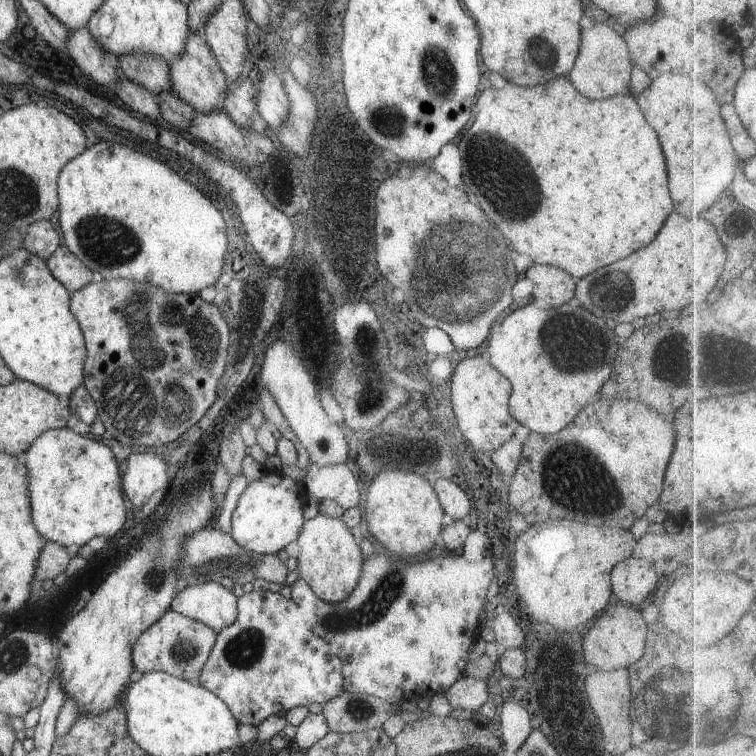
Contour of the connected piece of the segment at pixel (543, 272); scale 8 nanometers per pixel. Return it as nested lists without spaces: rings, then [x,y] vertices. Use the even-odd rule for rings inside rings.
[[[533,265],[524,274],[532,283],[532,296],[544,300],[548,308],[567,304],[575,297],[576,279],[552,265]]]

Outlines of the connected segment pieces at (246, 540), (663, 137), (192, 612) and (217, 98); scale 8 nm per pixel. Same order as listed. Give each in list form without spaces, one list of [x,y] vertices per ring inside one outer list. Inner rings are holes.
[[[267,471],[258,481],[249,482],[243,491],[231,519],[231,538],[245,550],[254,554],[274,555],[299,538],[303,512],[308,495],[300,482],[291,480],[278,471]]]
[[[640,66],[632,67],[630,94],[637,98],[646,122],[658,135],[666,159],[674,212],[687,217],[702,217],[703,212],[730,192],[743,161],[722,114],[723,104],[703,78],[663,73],[652,80],[638,68]]]
[[[207,581],[178,591],[170,609],[220,633],[236,621],[237,600],[227,582]]]
[[[191,31],[188,34],[185,49],[181,56],[176,56],[169,64],[169,76],[172,92],[181,100],[190,104],[198,113],[211,112],[215,107],[222,107],[228,84],[226,76],[218,67],[213,53],[201,31]]]

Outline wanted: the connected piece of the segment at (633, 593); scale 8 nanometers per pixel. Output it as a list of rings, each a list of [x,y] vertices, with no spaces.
[[[633,557],[616,564],[611,573],[611,592],[632,608],[641,608],[655,598],[663,585],[652,564]]]

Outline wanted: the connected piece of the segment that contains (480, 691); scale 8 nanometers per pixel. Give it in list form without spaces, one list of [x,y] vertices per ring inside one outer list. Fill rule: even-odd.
[[[473,677],[460,678],[445,694],[453,709],[463,709],[474,714],[487,702],[487,682]]]

